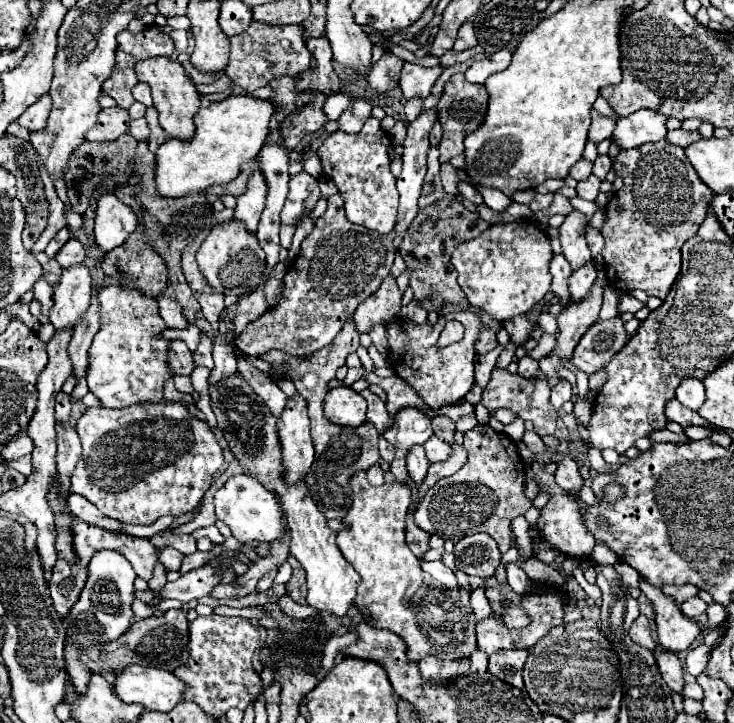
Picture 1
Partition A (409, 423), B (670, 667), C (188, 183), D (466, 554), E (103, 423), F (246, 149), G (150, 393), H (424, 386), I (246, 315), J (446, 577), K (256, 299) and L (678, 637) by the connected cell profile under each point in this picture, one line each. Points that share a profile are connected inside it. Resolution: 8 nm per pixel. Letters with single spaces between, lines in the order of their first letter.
A
B
C F
D
E
G
H
I K
J
L

